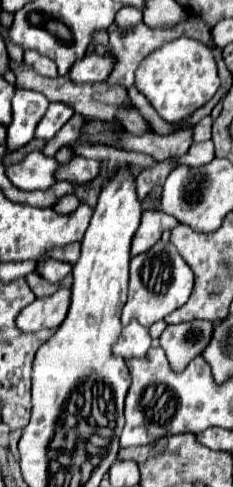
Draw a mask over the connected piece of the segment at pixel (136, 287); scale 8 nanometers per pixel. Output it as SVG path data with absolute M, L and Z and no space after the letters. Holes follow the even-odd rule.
M158 241L154 245L154 251L144 251L130 261L130 289L128 289L128 301L122 311L122 325L128 325L130 319L138 319L144 327L150 327L152 323L164 319L168 313L180 309L194 287L194 273L188 267L188 263L182 259L182 255L172 247L172 243ZM152 259L154 259L154 281L152 281Z

